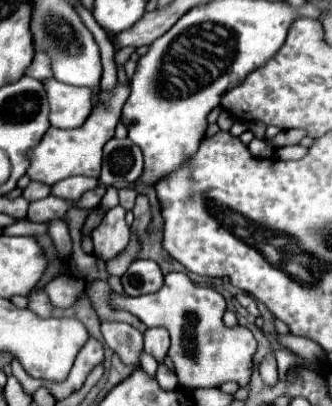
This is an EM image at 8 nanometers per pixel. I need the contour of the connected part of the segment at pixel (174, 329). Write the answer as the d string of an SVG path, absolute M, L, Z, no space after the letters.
M183 273L165 275L165 283L157 293L151 295L117 295L113 293L113 303L125 307L125 311L139 317L147 327L165 327L171 335L169 357L175 357L175 373L181 387L203 389L221 387L223 383L237 383L245 387L251 377L251 357L257 349L253 333L241 325L227 329L223 325L223 313L227 311L225 299L211 287L197 287Z

